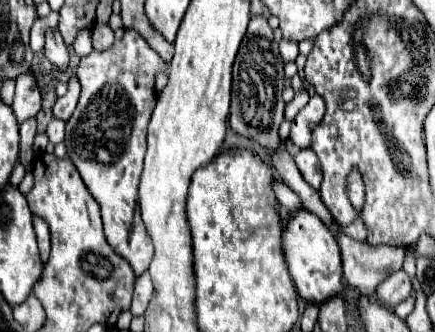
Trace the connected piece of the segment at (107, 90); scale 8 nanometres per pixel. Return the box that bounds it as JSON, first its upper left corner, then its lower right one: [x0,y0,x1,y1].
[67,31,169,275]

